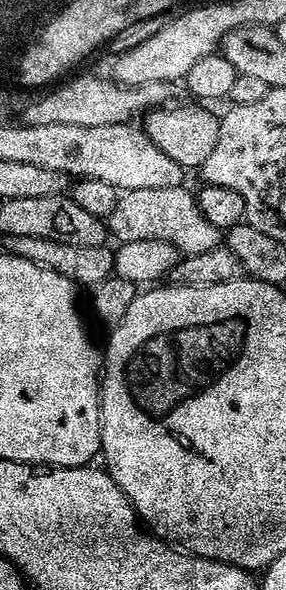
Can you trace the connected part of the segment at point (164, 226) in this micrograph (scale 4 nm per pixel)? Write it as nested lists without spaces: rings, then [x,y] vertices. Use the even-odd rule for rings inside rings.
[[[182,186],[179,188],[164,188],[163,190],[131,190],[130,192],[122,191],[120,195],[118,195],[117,201],[115,202],[115,210],[109,215],[109,219],[107,221],[108,231],[112,233],[112,235],[114,232],[114,234],[118,236],[116,239],[121,242],[127,240],[162,240],[171,246],[175,246],[178,250],[178,253],[187,256],[190,256],[191,254],[203,254],[203,250],[211,250],[212,248],[218,247],[223,240],[222,229],[211,226],[211,222],[203,214],[203,210],[199,210],[196,195],[194,195],[192,191],[189,193],[187,188],[188,187]]]

